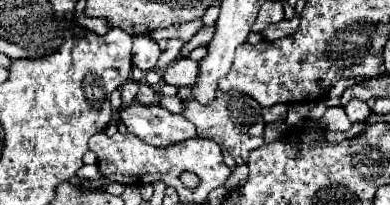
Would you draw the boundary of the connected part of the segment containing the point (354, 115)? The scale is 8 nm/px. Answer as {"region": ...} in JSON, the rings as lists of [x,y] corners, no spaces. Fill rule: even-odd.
{"region":[[[351,99],[347,105],[345,105],[345,111],[351,119],[351,123],[357,123],[357,121],[363,121],[371,115],[371,109],[367,107],[365,101],[359,101],[359,99]]]}

